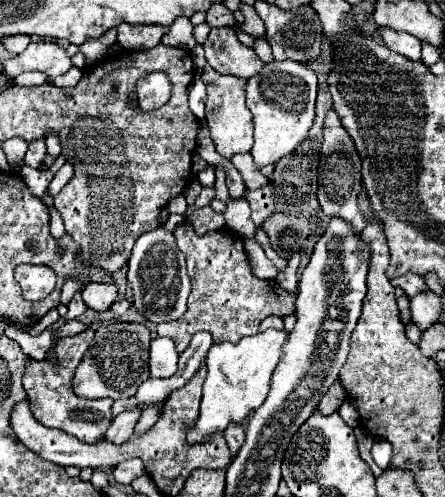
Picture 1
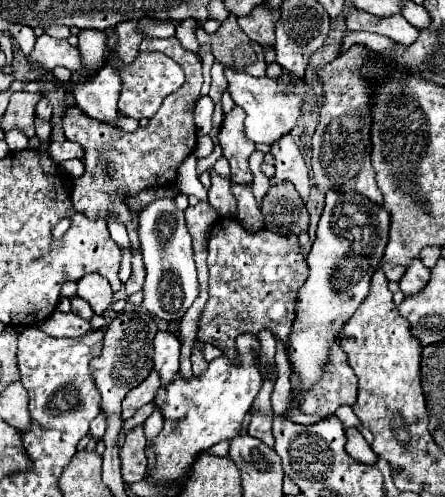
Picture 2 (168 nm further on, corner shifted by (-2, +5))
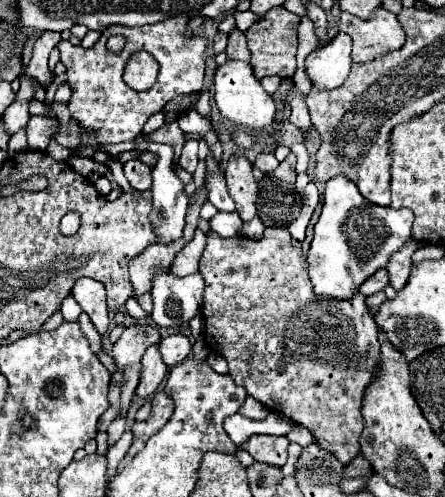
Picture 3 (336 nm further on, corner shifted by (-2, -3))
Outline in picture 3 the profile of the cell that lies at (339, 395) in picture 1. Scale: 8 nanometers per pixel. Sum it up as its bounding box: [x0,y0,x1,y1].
[200,228,380,464]

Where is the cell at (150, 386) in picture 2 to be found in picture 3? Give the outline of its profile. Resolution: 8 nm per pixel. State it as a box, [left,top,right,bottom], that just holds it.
[136,346,168,400]

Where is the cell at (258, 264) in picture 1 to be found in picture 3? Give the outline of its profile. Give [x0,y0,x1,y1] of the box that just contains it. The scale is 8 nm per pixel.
[242,218,264,238]

